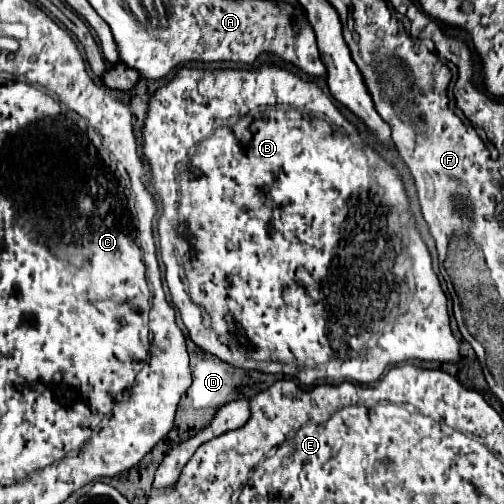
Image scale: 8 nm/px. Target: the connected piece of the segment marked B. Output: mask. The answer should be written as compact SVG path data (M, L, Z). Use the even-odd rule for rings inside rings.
M268 64L258 70L182 68L172 82L156 90L152 96L142 134L144 156L152 168L152 184L164 204L164 214L158 220L158 234L160 244L168 248L162 250L162 262L166 266L170 298L174 308L180 310L188 336L204 352L210 352L238 368L290 374L304 386L312 385L314 380L340 382L348 378L350 382L368 385L381 379L386 368L408 358L436 362L456 362L460 358L458 340L450 330L446 296L432 270L430 252L414 228L414 218L408 210L408 198L398 172L390 164L376 166L368 162L362 146L350 140L350 134L358 134L356 128L314 82L306 82L292 72Z

